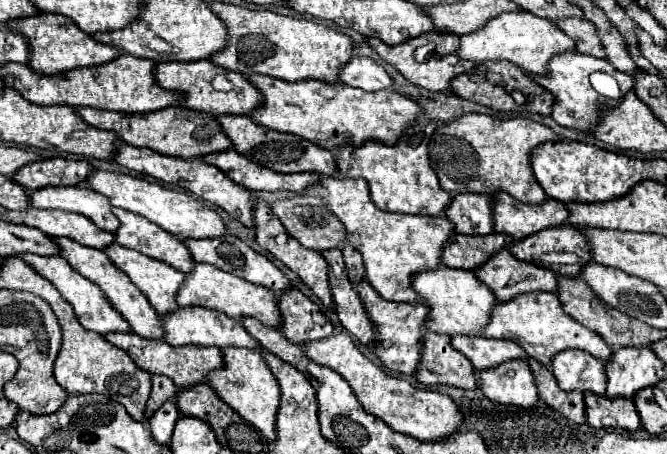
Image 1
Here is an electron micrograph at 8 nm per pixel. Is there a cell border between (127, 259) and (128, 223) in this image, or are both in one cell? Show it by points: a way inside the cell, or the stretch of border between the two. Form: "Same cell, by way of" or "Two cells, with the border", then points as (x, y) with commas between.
Two cells, with the border (115, 242), (125, 248), (146, 254), (149, 258), (166, 262), (169, 266), (185, 274)

